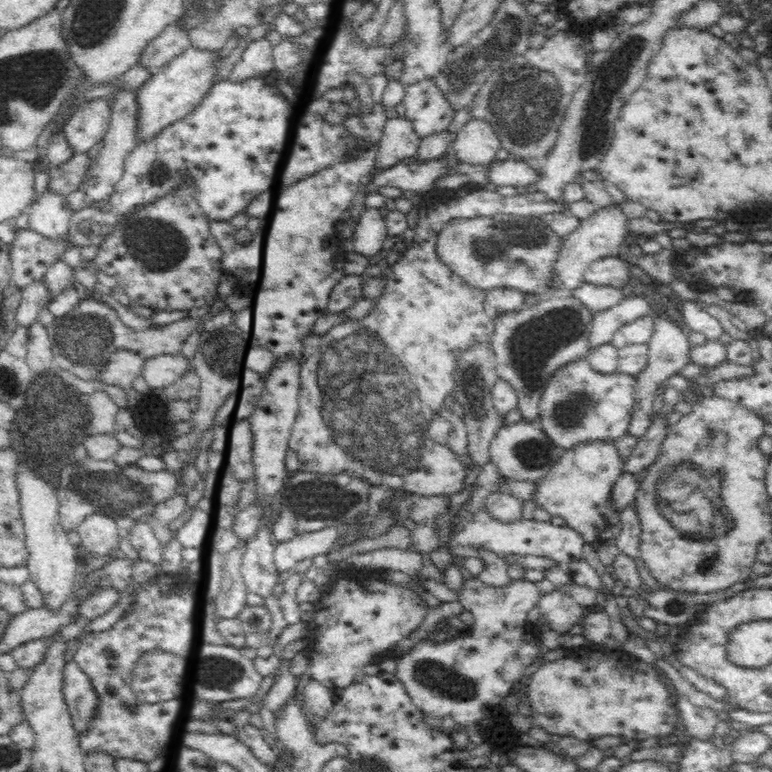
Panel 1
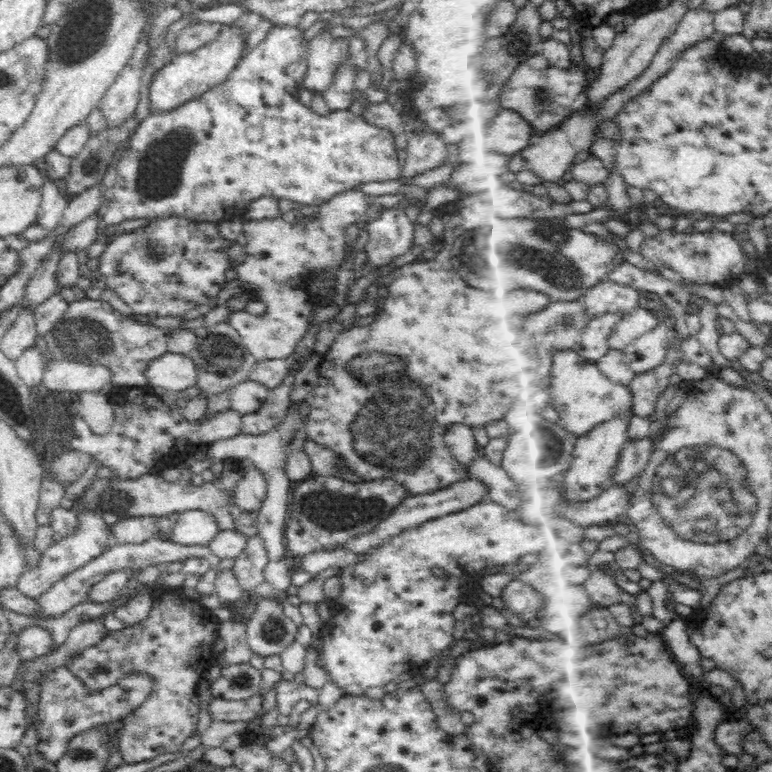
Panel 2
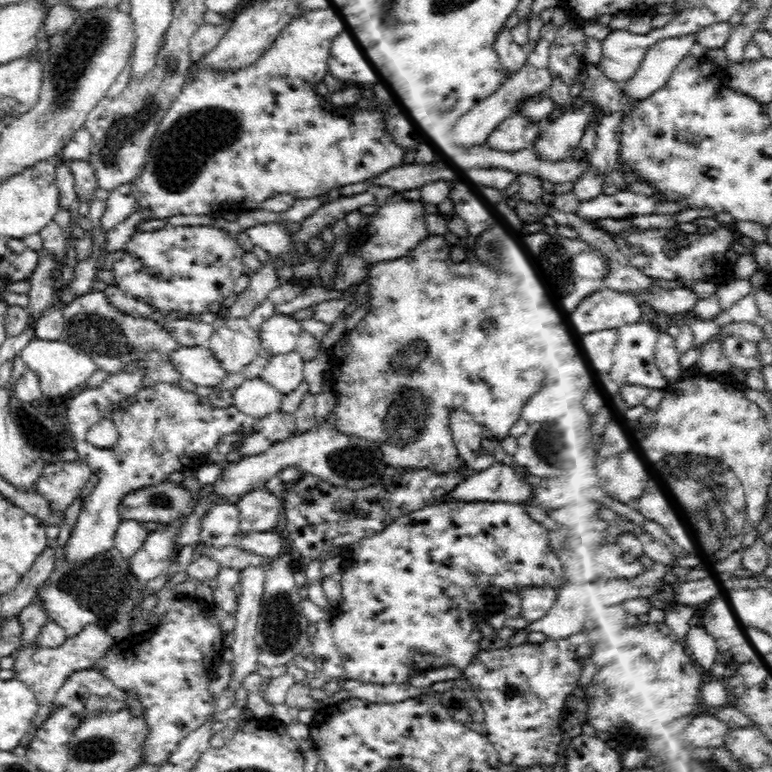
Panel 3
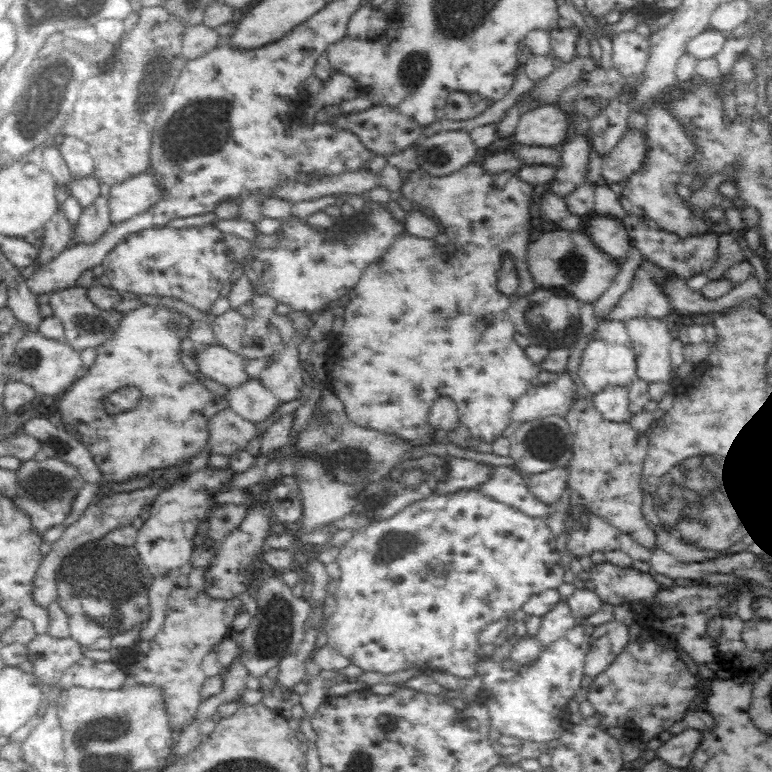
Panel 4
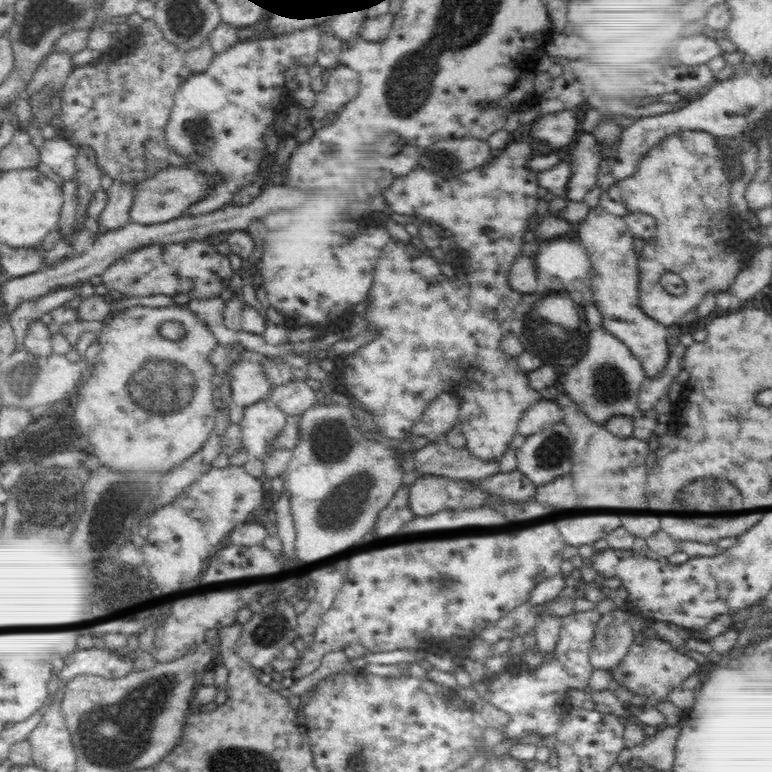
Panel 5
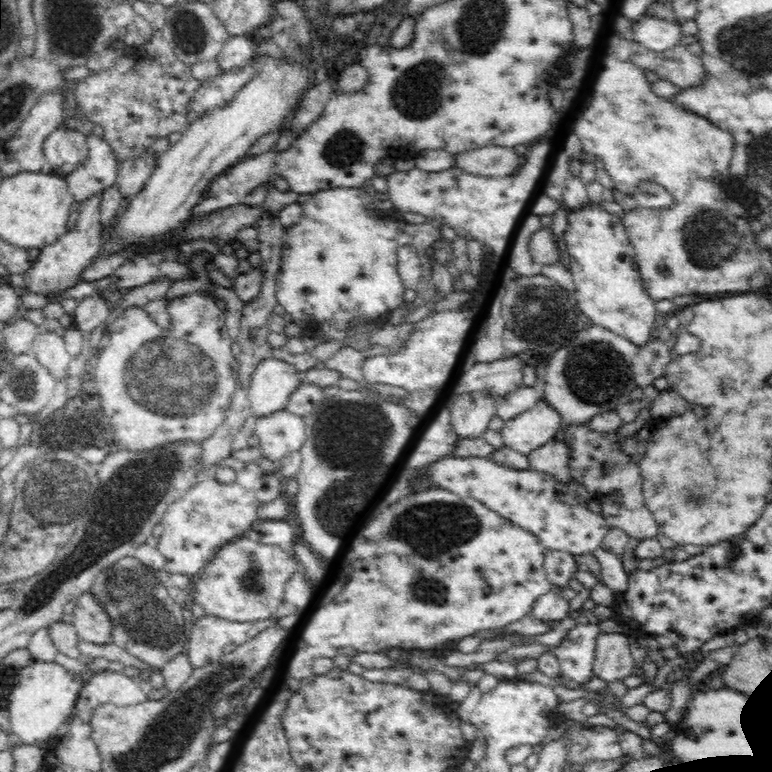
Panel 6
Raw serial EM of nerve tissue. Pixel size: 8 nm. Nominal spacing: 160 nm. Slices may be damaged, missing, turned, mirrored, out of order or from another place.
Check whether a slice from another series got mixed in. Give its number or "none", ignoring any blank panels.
none

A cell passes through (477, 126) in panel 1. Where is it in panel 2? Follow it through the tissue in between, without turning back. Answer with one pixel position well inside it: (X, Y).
(509, 134)

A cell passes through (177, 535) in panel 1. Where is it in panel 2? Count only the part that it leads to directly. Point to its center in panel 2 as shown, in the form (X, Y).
(196, 528)

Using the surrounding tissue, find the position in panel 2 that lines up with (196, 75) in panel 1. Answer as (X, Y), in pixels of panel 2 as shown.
(182, 79)

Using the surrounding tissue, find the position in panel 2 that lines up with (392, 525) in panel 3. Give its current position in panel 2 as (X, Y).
(384, 529)

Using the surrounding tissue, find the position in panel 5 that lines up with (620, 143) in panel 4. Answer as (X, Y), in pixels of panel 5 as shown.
(621, 148)

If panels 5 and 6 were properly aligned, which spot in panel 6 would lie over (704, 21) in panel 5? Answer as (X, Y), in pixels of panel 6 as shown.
(680, 6)

